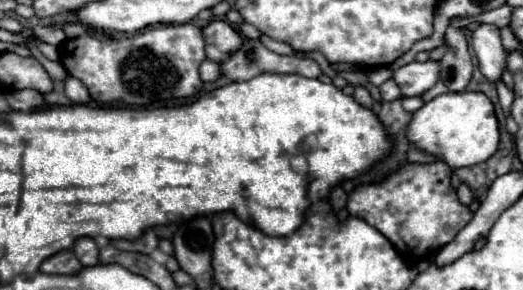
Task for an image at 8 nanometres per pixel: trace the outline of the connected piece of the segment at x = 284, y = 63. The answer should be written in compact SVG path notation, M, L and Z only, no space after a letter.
M245 39L241 49L227 61L221 61L221 75L231 81L247 81L261 73L297 73L303 77L321 77L323 71L313 59L295 55L277 55L269 51L259 39Z

